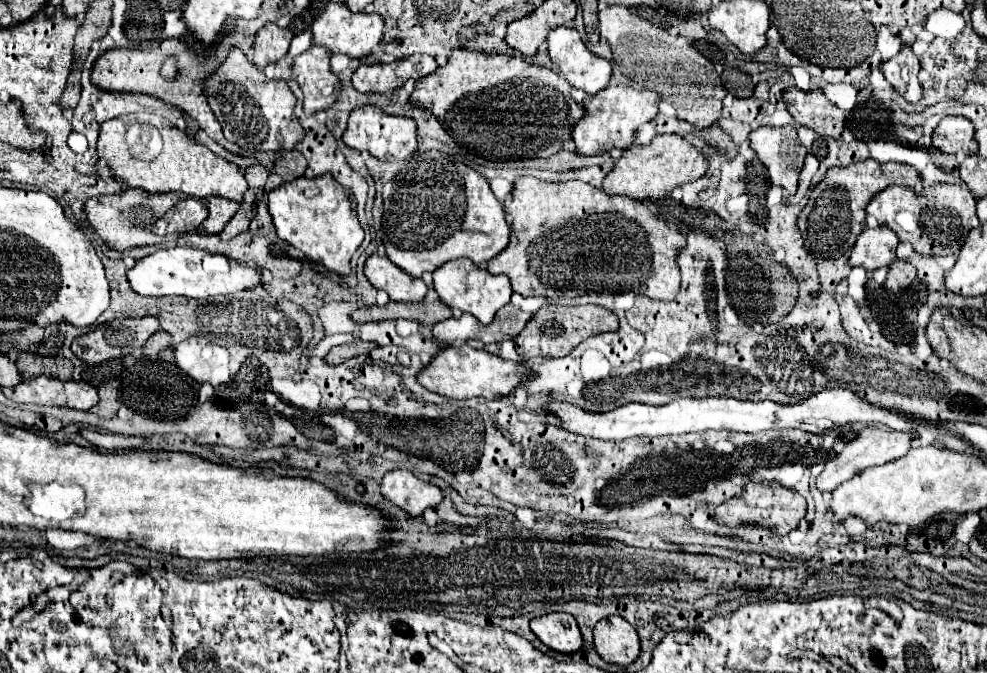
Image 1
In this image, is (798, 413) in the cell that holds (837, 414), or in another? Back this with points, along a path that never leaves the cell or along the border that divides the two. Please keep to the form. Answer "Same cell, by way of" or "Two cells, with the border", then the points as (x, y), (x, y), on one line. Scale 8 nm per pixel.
Same cell, by way of (818, 411)

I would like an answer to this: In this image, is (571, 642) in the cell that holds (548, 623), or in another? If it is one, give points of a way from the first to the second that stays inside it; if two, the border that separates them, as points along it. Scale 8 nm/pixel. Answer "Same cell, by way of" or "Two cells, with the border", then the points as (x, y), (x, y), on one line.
Same cell, by way of (573, 641)

